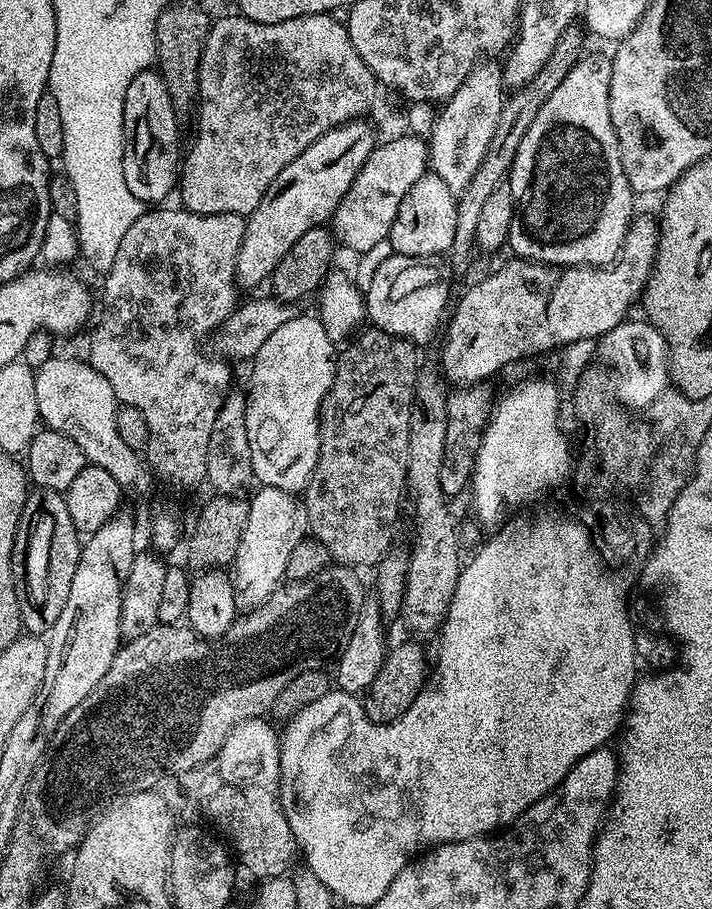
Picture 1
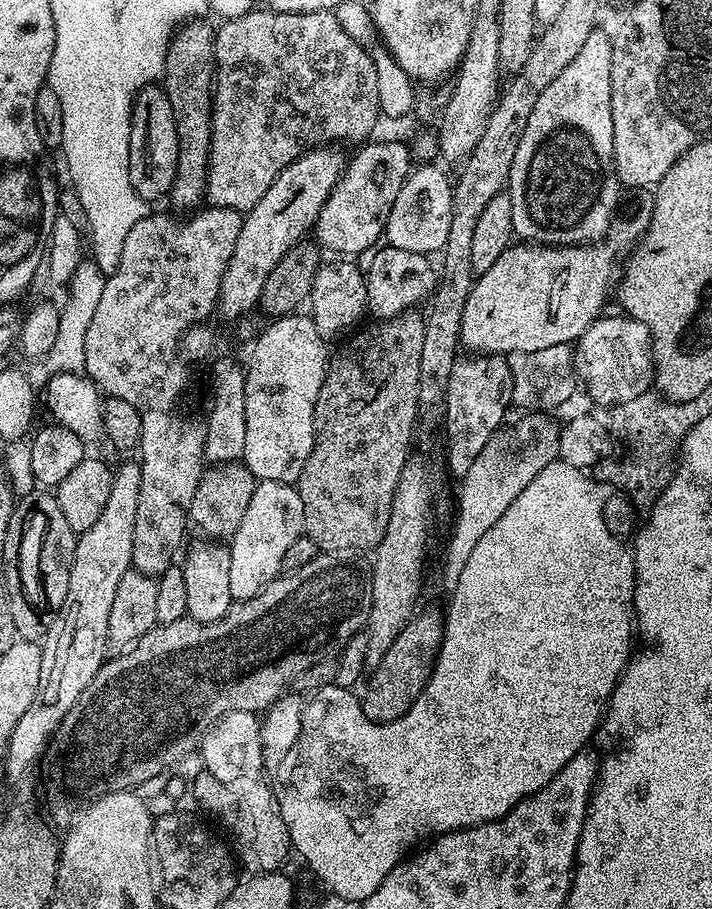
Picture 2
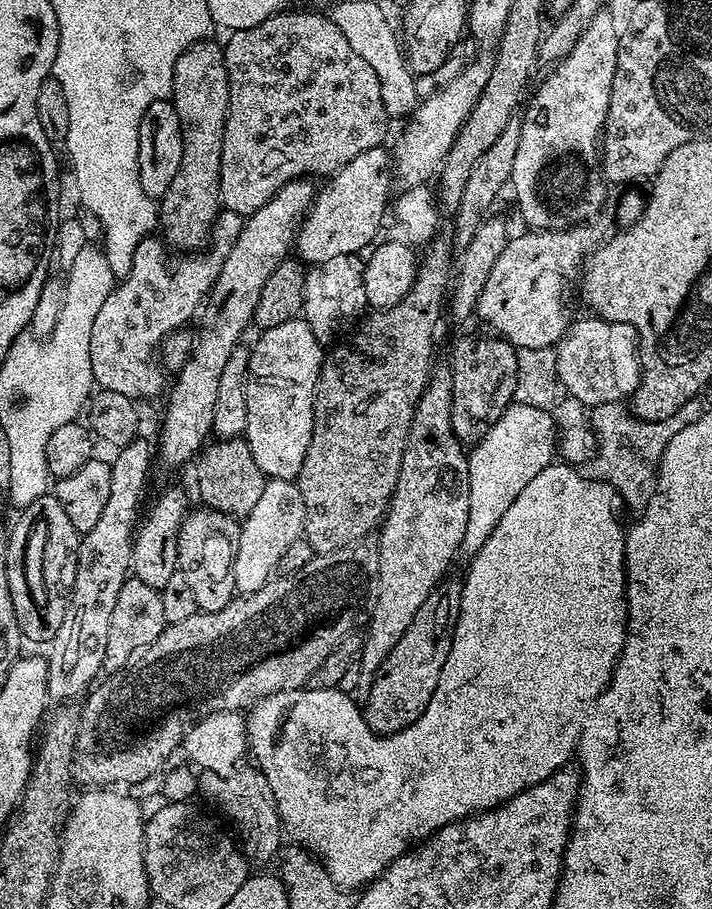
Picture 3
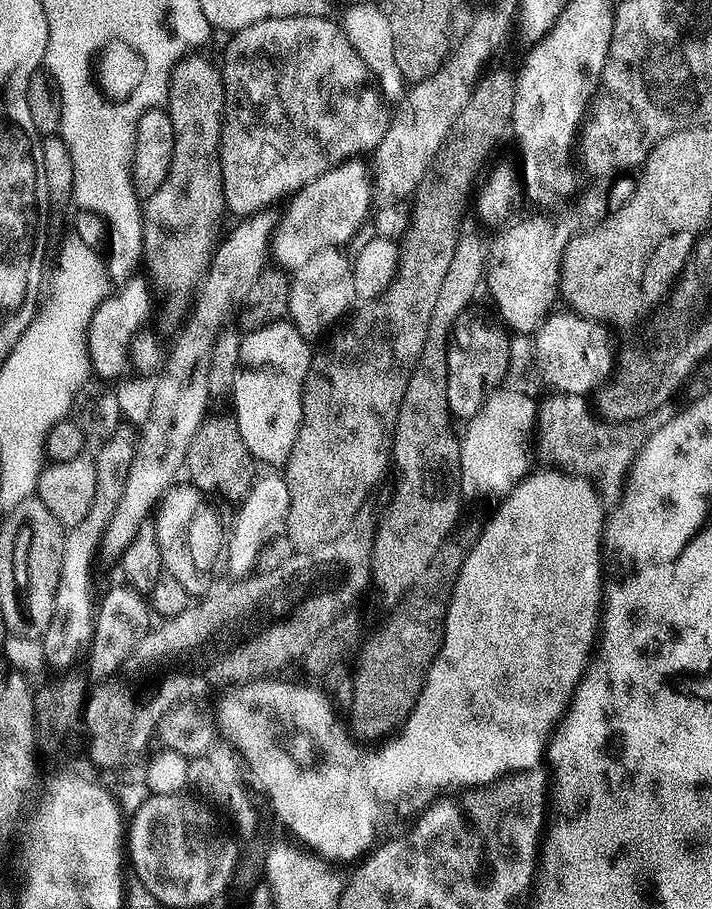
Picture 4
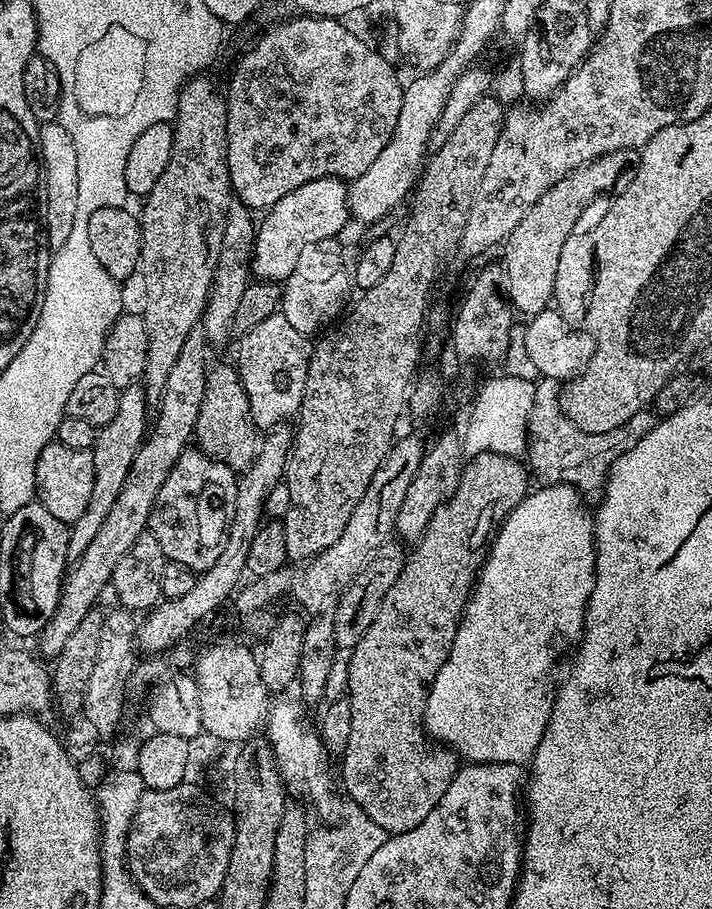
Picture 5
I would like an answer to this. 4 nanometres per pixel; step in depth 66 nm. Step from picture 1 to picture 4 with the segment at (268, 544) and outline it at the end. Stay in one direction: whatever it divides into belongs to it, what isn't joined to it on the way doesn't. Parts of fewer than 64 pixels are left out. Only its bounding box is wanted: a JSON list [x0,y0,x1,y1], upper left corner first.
[226,473,290,578]

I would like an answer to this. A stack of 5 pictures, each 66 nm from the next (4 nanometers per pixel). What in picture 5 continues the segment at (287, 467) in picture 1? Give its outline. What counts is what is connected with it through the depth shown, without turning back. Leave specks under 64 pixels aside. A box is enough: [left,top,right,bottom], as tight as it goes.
[238,314,309,430]

